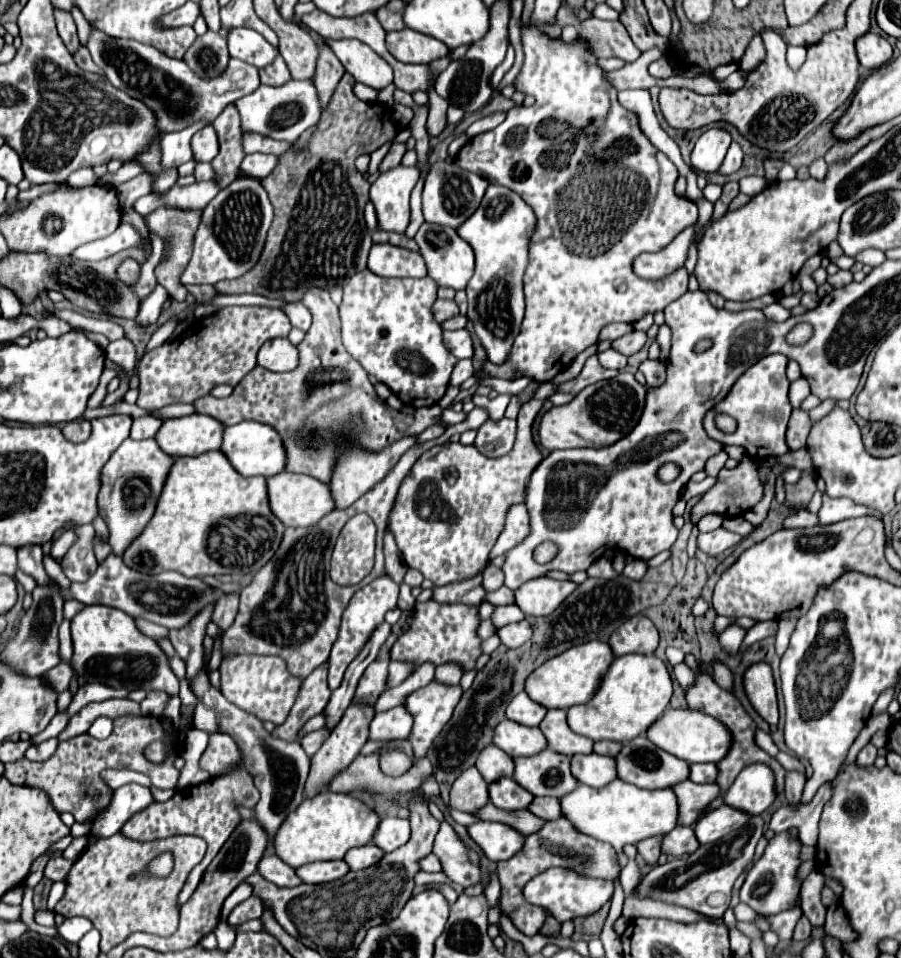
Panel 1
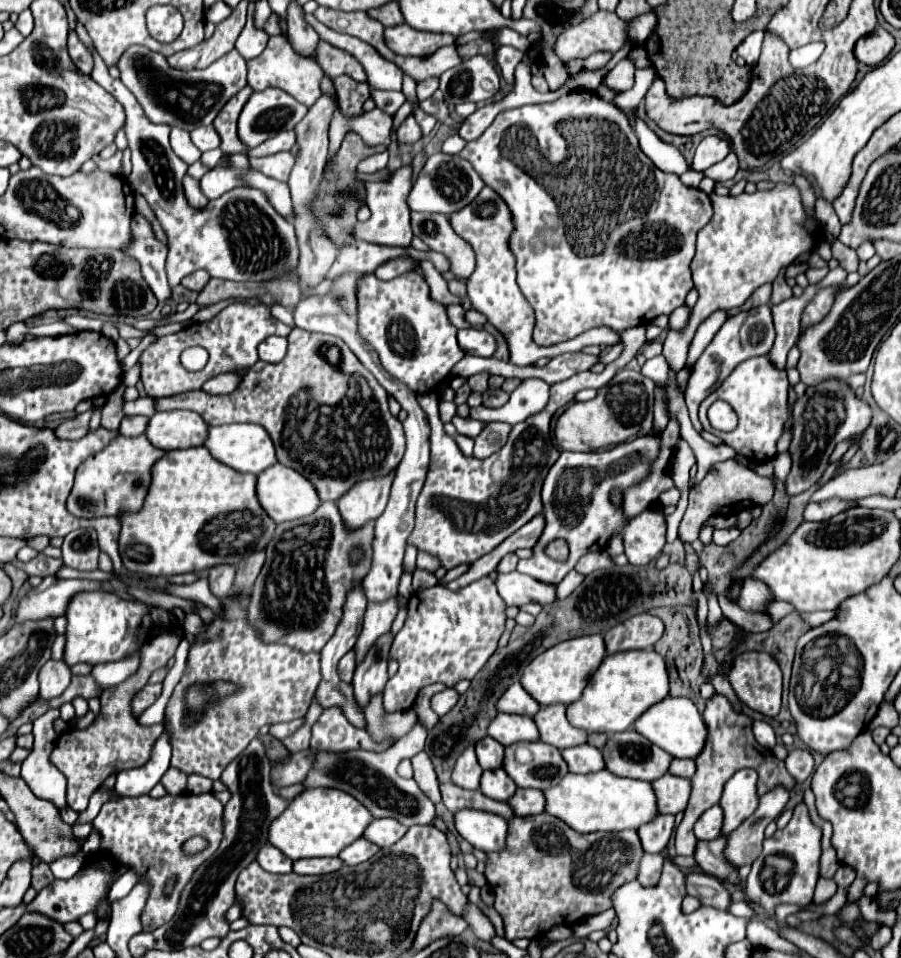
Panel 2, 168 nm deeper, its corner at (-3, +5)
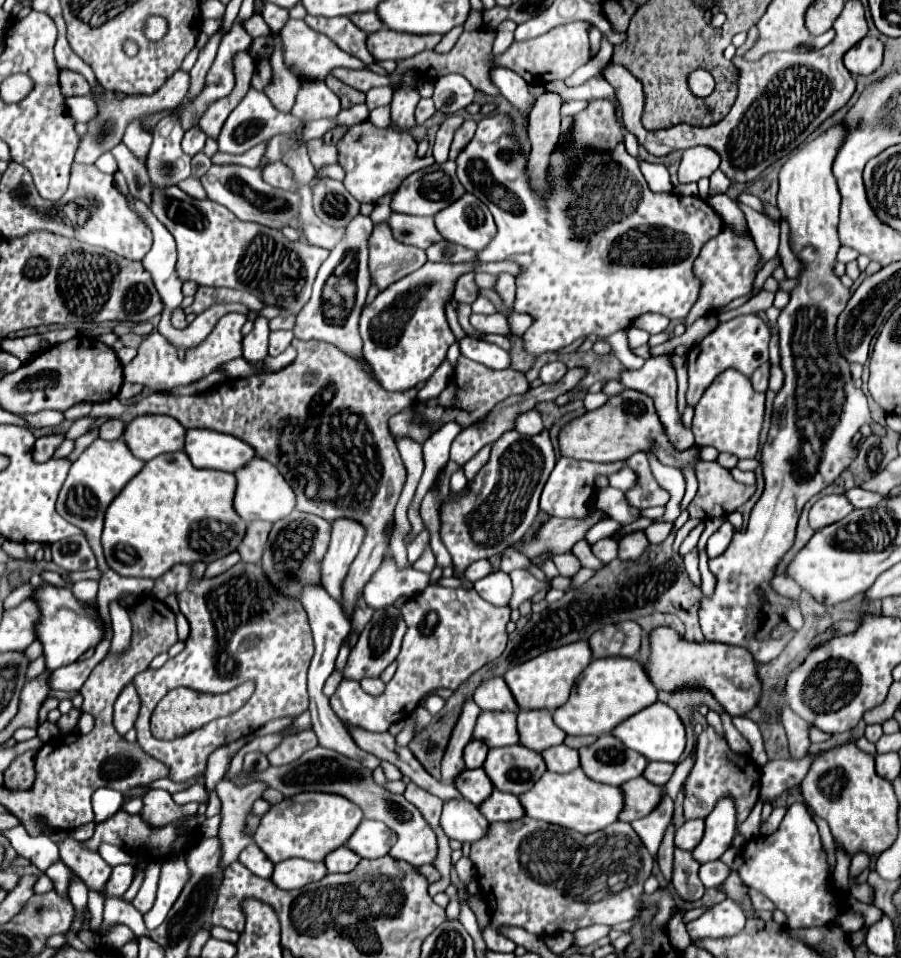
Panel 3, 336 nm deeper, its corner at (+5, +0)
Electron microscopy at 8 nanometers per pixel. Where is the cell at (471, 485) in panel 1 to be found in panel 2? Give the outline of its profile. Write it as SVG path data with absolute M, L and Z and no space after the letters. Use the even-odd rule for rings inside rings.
M641 324L641 326L627 328L621 334L621 340L625 342L623 354L615 362L607 364L603 374L593 374L591 370L585 370L585 372L577 372L575 376L571 376L571 378L567 378L563 382L551 384L551 396L549 396L547 406L541 412L529 416L527 420L515 424L511 434L509 434L507 444L499 452L491 454L485 460L479 460L479 458L473 458L473 456L465 456L459 450L457 442L451 436L447 436L447 432L443 430L443 422L439 418L429 418L429 424L431 424L431 462L429 462L429 472L427 472L425 484L423 484L421 494L417 498L415 528L413 528L411 536L407 538L407 544L415 546L419 552L427 552L427 554L439 558L441 568L451 570L451 568L455 568L459 564L473 564L477 558L481 558L483 554L487 554L489 550L499 546L507 536L517 532L527 520L531 520L535 514L539 514L543 510L543 504L541 504L543 478L547 476L549 466L553 466L553 462L559 458L559 450L553 446L551 432L549 432L551 416L555 414L557 408L561 408L567 402L571 402L573 396L579 390L605 386L617 374L617 370L621 370L625 364L629 364L633 360L633 356L637 354L637 350L647 340L645 338L645 326Z

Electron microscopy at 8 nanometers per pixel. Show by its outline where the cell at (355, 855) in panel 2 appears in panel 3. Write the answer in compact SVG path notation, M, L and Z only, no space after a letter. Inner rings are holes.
M337 847L325 857L325 867L327 873L349 873L357 867L359 859L361 857L357 853L351 853L349 847Z

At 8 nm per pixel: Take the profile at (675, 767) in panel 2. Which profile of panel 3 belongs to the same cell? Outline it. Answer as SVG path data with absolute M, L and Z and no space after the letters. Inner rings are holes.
M647 763L645 771L643 771L643 777L649 781L649 783L655 783L655 785L665 785L673 773L675 765L671 763Z

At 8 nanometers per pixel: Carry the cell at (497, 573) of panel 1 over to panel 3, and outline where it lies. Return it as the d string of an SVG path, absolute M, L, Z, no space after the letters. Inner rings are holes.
M507 547L507 551L503 551L503 561L501 561L501 569L505 573L511 573L513 569L529 569L531 563L525 555L519 555L519 551L515 551L515 547Z

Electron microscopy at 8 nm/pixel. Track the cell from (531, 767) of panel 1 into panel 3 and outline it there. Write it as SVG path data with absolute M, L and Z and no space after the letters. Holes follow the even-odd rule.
M511 745L489 749L489 755L483 763L483 771L487 773L495 789L521 795L523 791L529 791L547 769L539 753L523 745ZM505 755L515 759L513 765L505 761Z

